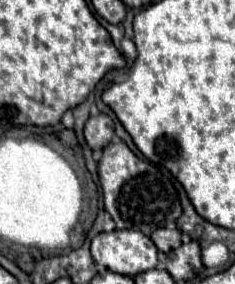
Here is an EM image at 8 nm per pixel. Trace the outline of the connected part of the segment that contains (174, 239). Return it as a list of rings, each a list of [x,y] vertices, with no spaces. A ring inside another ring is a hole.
[[[157,229],[153,231],[151,239],[159,251],[169,253],[171,249],[177,249],[181,245],[181,231],[179,229]]]

